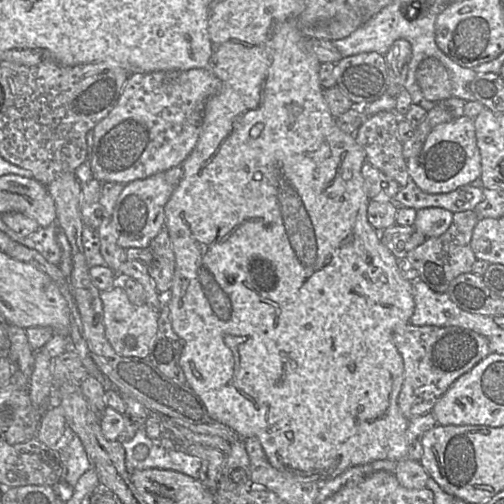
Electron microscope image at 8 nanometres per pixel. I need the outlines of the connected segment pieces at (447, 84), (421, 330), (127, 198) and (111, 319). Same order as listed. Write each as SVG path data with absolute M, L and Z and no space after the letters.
M424 59L419 64L415 77L426 100L439 102L453 97L449 72L438 59Z
M408 323L404 327L397 327L393 341L404 362L398 406L408 420L431 412L455 380L491 353L486 337L456 326L415 326Z
M163 172L125 184L114 205L111 220L119 246L144 248L150 244L165 224L164 207L175 187L170 185Z
M121 281L109 290L100 292L103 305L105 335L113 350L122 357L147 358L152 351L158 329L160 311L147 304L132 304Z

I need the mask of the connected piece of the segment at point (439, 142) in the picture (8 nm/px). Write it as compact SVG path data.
M461 116L437 125L427 136L418 155L407 160L407 168L415 184L429 194L449 193L481 177L481 155L474 118Z

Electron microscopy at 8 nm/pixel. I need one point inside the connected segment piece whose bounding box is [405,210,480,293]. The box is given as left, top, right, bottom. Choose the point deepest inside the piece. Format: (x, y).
(438, 260)

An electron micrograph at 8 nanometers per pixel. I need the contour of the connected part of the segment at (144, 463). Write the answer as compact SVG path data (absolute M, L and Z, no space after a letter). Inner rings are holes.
M143 425L135 434L135 436L128 440L118 440L122 443L126 456L126 468L129 473L136 470L147 470L157 468L162 470L174 470L184 473L193 478L199 479L199 469L201 468L201 460L193 455L188 454L184 449L177 449L175 451L167 451L160 442L153 442L146 434L145 425Z

